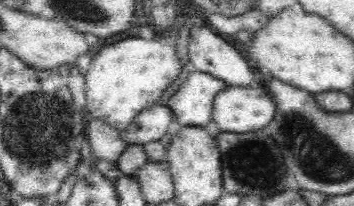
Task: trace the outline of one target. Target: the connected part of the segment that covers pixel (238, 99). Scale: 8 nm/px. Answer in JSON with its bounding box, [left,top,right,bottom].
[212,85,275,132]

